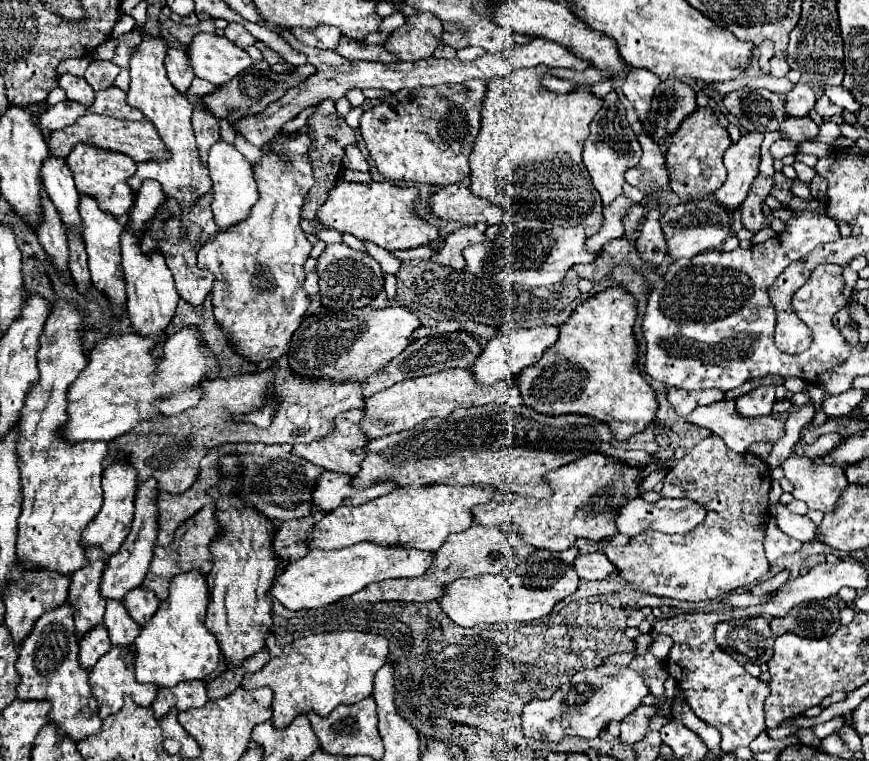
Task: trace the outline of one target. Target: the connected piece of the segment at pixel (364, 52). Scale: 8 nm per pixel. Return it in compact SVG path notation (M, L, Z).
M340 37L340 45L334 51L342 55L346 61L398 61L392 53L384 49L384 45L364 45L362 41L350 37Z

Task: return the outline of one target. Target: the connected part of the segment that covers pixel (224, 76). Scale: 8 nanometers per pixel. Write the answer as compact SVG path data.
M194 35L186 53L194 75L216 87L228 83L236 73L252 65L252 59L244 49L232 45L232 41L220 35Z

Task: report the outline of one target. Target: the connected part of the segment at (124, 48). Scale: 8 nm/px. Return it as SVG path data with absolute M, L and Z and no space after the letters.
M130 33L118 37L118 49L116 49L116 57L114 57L112 61L114 61L120 69L128 69L128 61L130 61L130 57L132 57L132 49L128 49L128 43L126 43L130 37L132 37Z

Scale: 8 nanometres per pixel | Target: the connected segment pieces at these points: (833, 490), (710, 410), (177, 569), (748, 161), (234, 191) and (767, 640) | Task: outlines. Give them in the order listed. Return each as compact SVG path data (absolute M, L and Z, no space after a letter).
M790 455L782 461L784 475L794 485L794 499L800 499L808 509L818 509L822 513L834 511L840 495L848 487L842 467L816 467L808 457Z
M718 401L712 405L704 405L704 407L696 407L690 415L684 417L688 423L698 425L708 429L710 433L718 435L724 439L724 443L728 445L728 449L736 451L736 453L746 453L746 449L756 443L756 441L778 441L780 437L784 437L784 421L772 417L772 415L764 415L764 417L754 417L754 419L746 419L742 415L736 413L734 401Z
M206 505L176 529L172 545L154 549L152 565L150 565L150 571L146 573L146 577L142 581L142 587L148 591L154 591L156 597L160 601L164 601L168 597L168 585L170 585L170 579L174 575L194 571L194 569L200 571L202 575L208 575L210 567L212 567L212 555L208 551L208 543L216 537L216 531L218 531L218 525L214 521L214 505Z
M746 133L736 145L730 145L724 155L724 165L728 169L728 179L714 193L716 203L724 207L726 213L734 213L748 195L752 181L758 175L760 165L760 145L762 133Z
M218 141L216 145L212 145L208 155L208 169L210 169L212 195L214 195L214 201L212 201L214 221L218 229L224 231L248 217L252 205L258 201L258 187L254 181L252 165L244 159L242 153L236 151L234 145L228 145L226 141Z
M766 617L746 619L742 627L726 627L726 625L730 623L722 623L716 627L716 641L740 665L746 663L762 665L772 659L774 637L770 633Z

